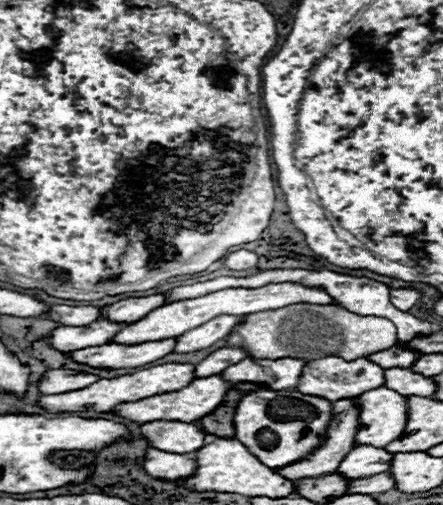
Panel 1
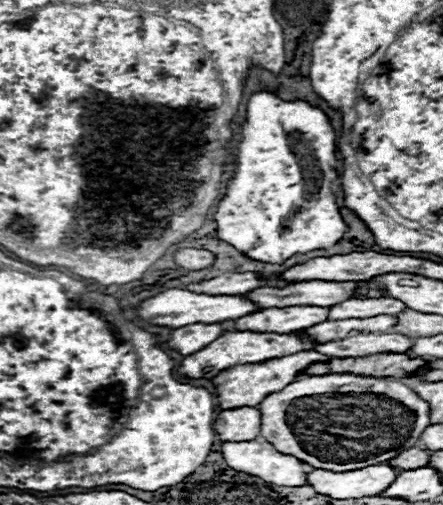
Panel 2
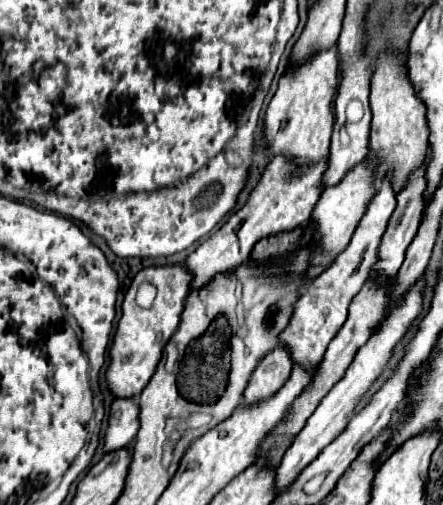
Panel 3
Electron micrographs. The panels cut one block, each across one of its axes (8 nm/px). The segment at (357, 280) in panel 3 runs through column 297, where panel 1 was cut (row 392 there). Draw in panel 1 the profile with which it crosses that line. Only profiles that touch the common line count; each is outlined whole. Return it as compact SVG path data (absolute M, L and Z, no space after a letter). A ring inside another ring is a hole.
M328 356L328 358L310 360L304 366L296 390L304 392L304 394L312 394L312 396L324 396L324 398L336 402L336 400L342 400L344 396L360 396L360 394L368 392L368 388L378 388L380 384L384 384L384 368L374 364L372 360L368 360L368 356L356 358L352 362L346 362L338 356Z

